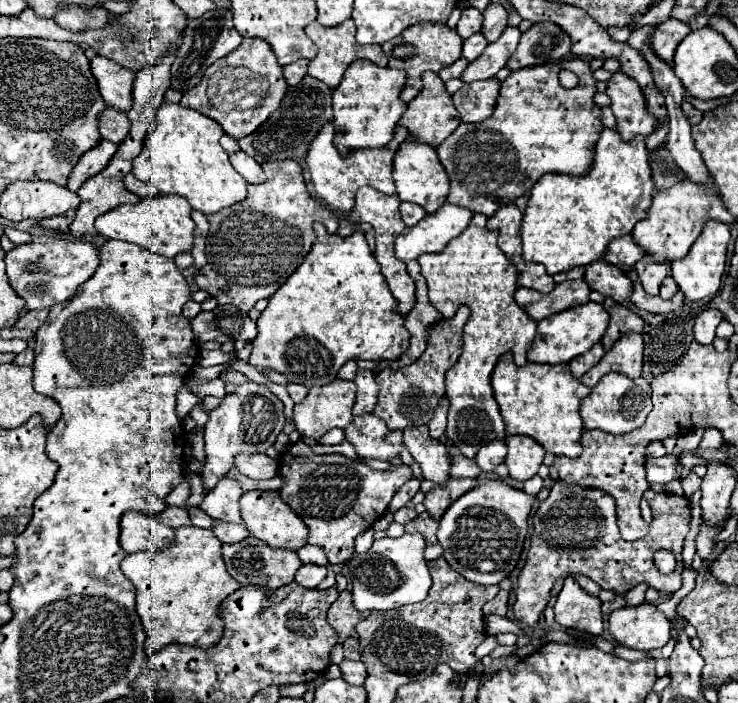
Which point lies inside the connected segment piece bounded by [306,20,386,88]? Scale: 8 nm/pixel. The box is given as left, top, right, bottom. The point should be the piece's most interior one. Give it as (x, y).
(337, 49)

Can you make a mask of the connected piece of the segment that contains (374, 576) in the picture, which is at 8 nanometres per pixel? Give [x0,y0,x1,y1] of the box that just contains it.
[348,534,432,610]

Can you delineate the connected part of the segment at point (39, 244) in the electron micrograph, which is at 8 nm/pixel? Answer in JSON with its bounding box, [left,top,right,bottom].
[6,236,98,310]

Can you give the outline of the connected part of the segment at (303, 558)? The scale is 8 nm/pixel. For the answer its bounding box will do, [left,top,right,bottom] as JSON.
[298,544,328,566]

